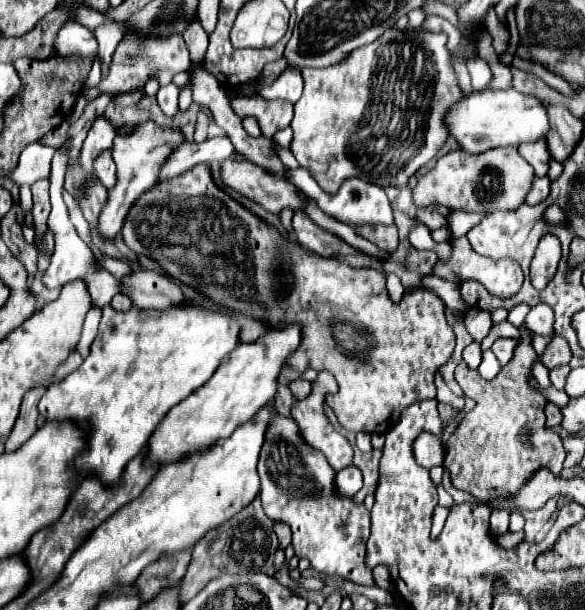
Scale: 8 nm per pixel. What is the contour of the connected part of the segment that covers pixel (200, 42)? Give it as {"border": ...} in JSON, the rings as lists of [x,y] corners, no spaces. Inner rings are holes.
{"border":[[[199,19],[195,23],[191,23],[191,27],[187,27],[187,31],[183,33],[183,39],[187,41],[187,47],[189,47],[189,53],[191,53],[191,59],[197,63],[203,59],[203,53],[207,49],[207,33],[203,31]]]}

